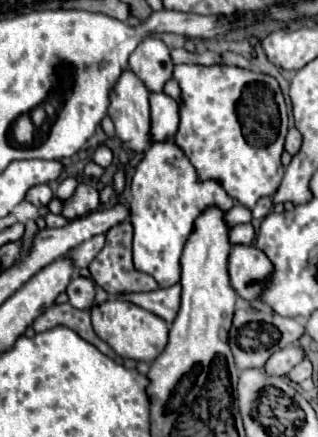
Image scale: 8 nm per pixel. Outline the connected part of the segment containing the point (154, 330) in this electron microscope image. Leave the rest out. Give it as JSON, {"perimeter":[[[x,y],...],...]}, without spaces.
{"perimeter":[[[110,298],[102,304],[94,304],[92,310],[92,326],[94,332],[112,346],[112,350],[122,356],[122,358],[132,358],[132,360],[144,360],[144,362],[152,362],[166,346],[166,338],[168,338],[168,326],[162,318],[158,318],[156,314],[126,302],[126,300],[118,300],[118,298]]]}

